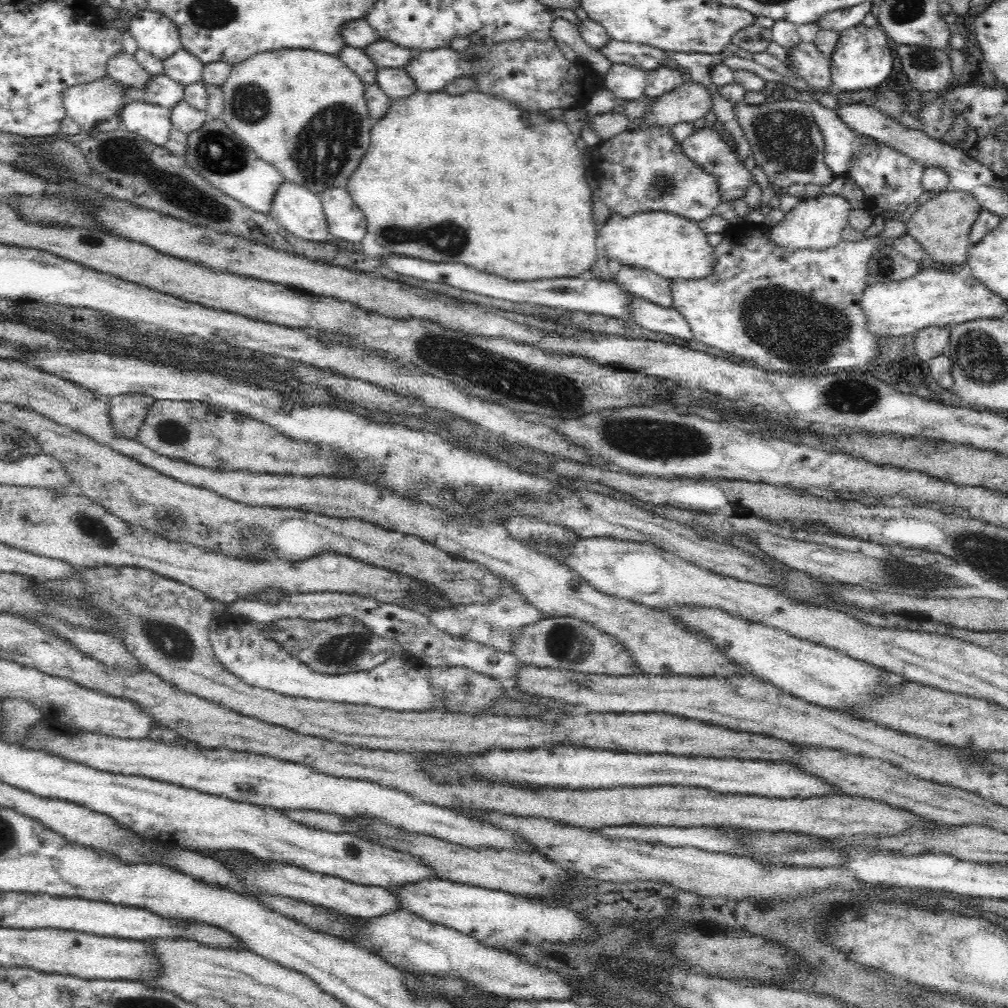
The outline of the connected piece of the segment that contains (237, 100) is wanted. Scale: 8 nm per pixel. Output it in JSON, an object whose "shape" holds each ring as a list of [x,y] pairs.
{"shape":[[[316,50],[262,52],[232,68],[228,80],[222,84],[224,114],[220,118],[236,132],[242,144],[256,152],[258,158],[276,166],[284,176],[284,182],[294,182],[320,194],[330,188],[346,188],[348,178],[368,150],[368,136],[378,120],[368,112],[364,90],[362,78],[338,56]]]}

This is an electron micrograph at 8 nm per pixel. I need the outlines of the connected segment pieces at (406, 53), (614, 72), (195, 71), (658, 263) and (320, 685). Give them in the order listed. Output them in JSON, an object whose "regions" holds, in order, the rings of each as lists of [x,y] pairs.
{"regions":[[[[378,40],[370,44],[364,54],[378,66],[378,68],[404,68],[412,56],[416,56],[420,50],[408,50],[404,46],[398,46],[388,40]]],[[[612,64],[610,70],[602,76],[606,90],[610,90],[618,100],[634,102],[646,92],[646,74],[638,66]]],[[[182,48],[164,60],[164,74],[176,84],[190,86],[194,82],[202,82],[204,62],[200,62],[194,54]]],[[[640,212],[630,218],[612,214],[600,230],[598,240],[604,242],[610,260],[618,260],[622,266],[650,270],[666,280],[700,280],[716,270],[716,248],[710,246],[700,224],[678,214]]],[[[244,616],[218,618],[210,624],[210,642],[218,662],[248,686],[272,690],[288,698],[340,702],[352,706],[376,706],[380,710],[394,712],[438,712],[438,708],[448,708],[442,698],[442,692],[430,686],[428,682],[430,668],[420,658],[404,654],[394,656],[368,672],[338,674],[338,676],[318,674],[310,670],[310,666],[302,664],[298,658],[286,654],[286,650],[282,650],[280,644],[266,638],[266,634],[262,634],[264,628],[266,624],[252,622]]]]}

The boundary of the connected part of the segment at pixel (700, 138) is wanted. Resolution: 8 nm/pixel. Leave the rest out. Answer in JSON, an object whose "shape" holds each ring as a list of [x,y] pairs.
{"shape":[[[702,128],[698,132],[694,132],[692,136],[688,136],[682,144],[680,144],[684,156],[688,156],[692,162],[696,162],[704,172],[708,172],[710,176],[714,176],[718,180],[718,190],[724,202],[734,202],[738,198],[746,196],[746,188],[750,184],[756,184],[754,172],[748,172],[742,164],[742,160],[738,158],[738,152],[732,152],[732,148],[722,140],[722,132],[716,128]]]}

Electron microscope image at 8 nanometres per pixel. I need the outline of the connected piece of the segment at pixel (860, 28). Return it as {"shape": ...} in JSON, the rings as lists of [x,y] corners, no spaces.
{"shape":[[[858,24],[850,30],[840,32],[840,38],[836,42],[834,54],[830,58],[832,62],[832,84],[840,92],[848,90],[878,90],[888,76],[892,74],[892,62],[894,60],[894,44],[890,42],[888,34],[882,30],[882,26],[866,28],[864,24]]]}

